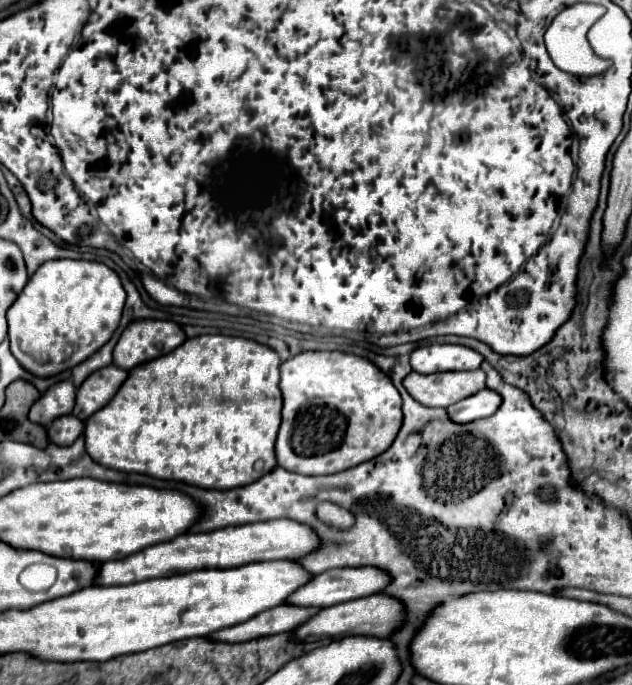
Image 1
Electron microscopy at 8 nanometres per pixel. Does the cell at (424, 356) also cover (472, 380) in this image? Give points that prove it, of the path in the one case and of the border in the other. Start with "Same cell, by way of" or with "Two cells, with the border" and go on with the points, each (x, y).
Two cells, with the border (413, 370), (417, 371), (418, 373), (432, 374), (439, 372), (461, 370), (473, 371), (474, 369), (481, 368)

